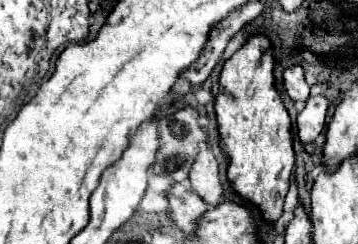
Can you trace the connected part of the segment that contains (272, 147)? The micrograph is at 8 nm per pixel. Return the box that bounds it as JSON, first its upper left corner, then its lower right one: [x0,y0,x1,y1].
[215,34,293,222]

